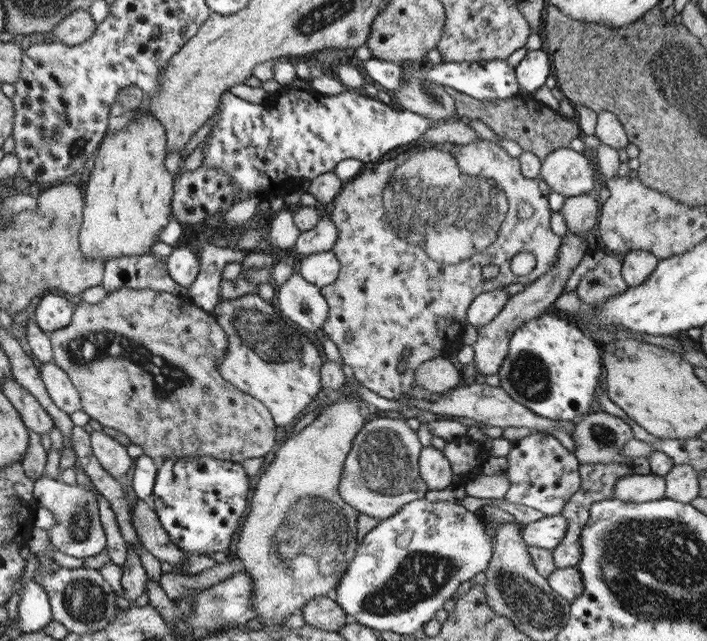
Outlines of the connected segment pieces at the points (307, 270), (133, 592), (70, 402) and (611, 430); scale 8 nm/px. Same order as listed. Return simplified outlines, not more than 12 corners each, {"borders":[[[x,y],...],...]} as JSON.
{"borders":[[[332,251],[302,257],[299,273],[323,287],[338,278],[341,262]],[[128,544],[122,566],[123,597],[135,602],[149,579],[139,554]],[[54,362],[38,364],[46,391],[60,410],[82,409],[80,396]],[[595,410],[573,428],[580,464],[601,462],[651,473],[647,458],[620,453],[631,421]]]}

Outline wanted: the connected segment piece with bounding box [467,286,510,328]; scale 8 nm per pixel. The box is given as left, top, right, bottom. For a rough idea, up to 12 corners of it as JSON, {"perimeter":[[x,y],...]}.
{"perimeter":[[505,286],[479,294],[467,321],[476,328],[490,322],[510,298]]}

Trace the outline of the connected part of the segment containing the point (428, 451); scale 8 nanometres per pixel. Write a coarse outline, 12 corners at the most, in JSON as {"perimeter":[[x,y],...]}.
{"perimeter":[[432,445],[420,452],[419,473],[428,490],[457,483],[449,460]]}

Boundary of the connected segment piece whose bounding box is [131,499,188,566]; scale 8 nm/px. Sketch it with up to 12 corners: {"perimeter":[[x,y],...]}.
{"perimeter":[[136,501],[131,522],[161,563],[181,566],[188,553],[169,539],[149,501]]}

